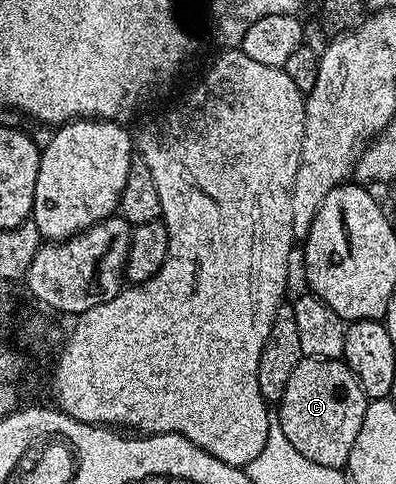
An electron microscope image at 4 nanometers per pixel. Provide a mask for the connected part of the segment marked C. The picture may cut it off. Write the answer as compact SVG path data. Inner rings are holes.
M335 358L300 359L298 368L290 372L290 384L286 384L286 392L282 392L282 400L278 403L278 421L286 440L306 456L306 460L314 460L314 464L347 467L350 448L354 448L354 440L358 436L358 428L362 428L362 416L366 416L369 398L362 392L356 377L343 360Z

